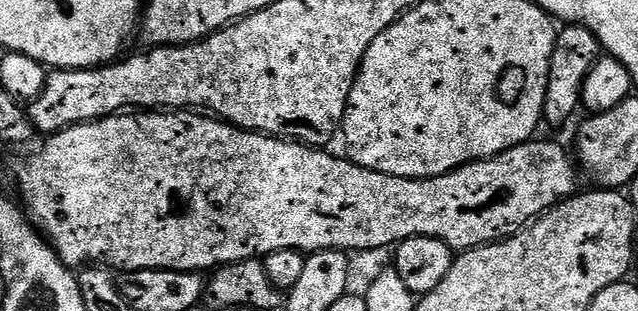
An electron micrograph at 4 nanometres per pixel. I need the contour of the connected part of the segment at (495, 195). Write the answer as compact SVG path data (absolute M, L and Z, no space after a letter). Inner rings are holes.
M158 109L153 113L119 113L110 115L107 119L93 119L90 123L78 123L75 127L69 127L63 131L57 131L55 135L49 136L45 140L46 143L42 147L42 151L31 150L26 160L18 167L18 195L21 206L24 208L29 220L38 228L39 232L48 240L51 247L57 251L63 263L71 269L81 268L83 265L105 265L111 269L119 269L123 272L127 271L143 271L144 269L152 269L153 271L197 271L199 273L209 272L211 269L225 267L227 263L239 263L245 259L262 259L267 255L276 253L280 249L292 249L303 253L313 253L316 251L345 251L353 253L360 250L380 249L381 247L393 248L404 239L411 239L417 235L424 237L436 237L440 241L444 241L455 252L470 251L473 247L487 247L489 243L497 243L499 239L509 239L511 235L530 226L535 219L546 214L550 208L562 202L563 199L569 199L571 195L579 190L578 175L579 168L576 166L575 160L561 147L558 143L545 143L541 137L535 138L528 143L521 143L512 149L505 151L503 155L494 155L491 159L477 159L474 163L466 163L463 167L458 167L455 171L449 171L443 175L437 175L431 179L405 179L404 177L396 177L388 173L380 173L373 171L367 167L361 167L359 163L351 163L349 158L333 159L329 155L329 150L319 149L317 147L308 147L301 141L292 139L280 139L276 135L263 135L261 131L245 131L242 127L235 127L232 123L227 123L218 117L211 117L206 113L199 113L194 109Z

